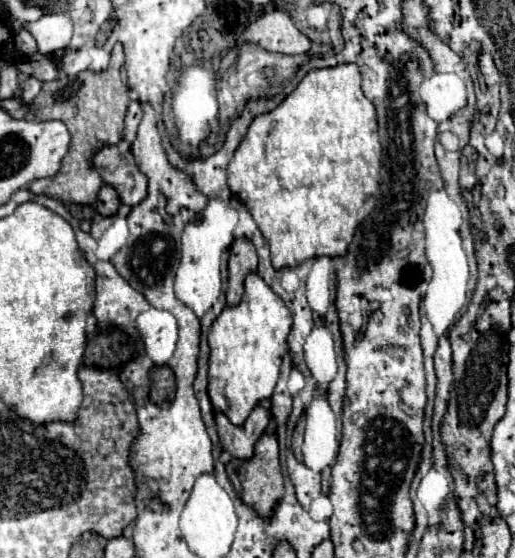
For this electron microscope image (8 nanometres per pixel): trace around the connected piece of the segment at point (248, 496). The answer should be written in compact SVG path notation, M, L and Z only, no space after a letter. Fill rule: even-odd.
M273 434L261 436L255 444L253 458L251 460L233 458L227 464L227 476L229 476L237 496L243 500L243 504L249 504L249 508L253 508L263 520L269 520L277 500L281 500L281 496L283 496L283 476L281 476L281 464L279 464L277 438ZM245 474L247 474L247 478L245 478Z

